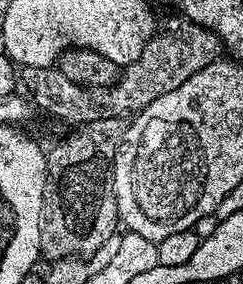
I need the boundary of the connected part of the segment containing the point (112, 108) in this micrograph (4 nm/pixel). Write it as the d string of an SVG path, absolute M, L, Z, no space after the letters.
M172 16L168 23L161 25L152 39L143 46L138 60L123 67L120 79L113 86L86 88L76 86L63 76L55 66L46 68L23 67L18 78L24 81L27 97L34 103L37 111L45 110L52 118L71 124L87 124L102 120L119 120L123 114L135 116L145 110L158 96L174 92L178 84L186 84L194 72L202 72L206 64L217 61L222 54L220 37L205 26L198 25L183 16Z

